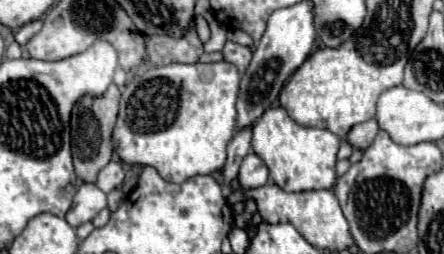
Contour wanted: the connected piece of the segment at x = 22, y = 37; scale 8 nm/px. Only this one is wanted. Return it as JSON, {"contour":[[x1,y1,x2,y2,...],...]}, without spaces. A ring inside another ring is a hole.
{"contour":[[36,20,36,22,30,22,30,24,22,26,22,28,16,32,16,42,18,42,20,46,24,46,24,44,40,30,40,26,42,26,42,20]]}

